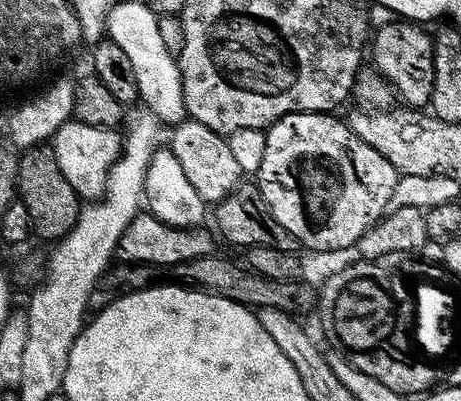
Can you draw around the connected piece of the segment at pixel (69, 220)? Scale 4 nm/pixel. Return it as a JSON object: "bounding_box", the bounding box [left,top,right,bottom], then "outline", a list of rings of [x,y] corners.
{"bounding_box":[17,143,80,243],"outline":[[[39,143],[23,148],[19,156],[19,181],[17,196],[28,207],[33,232],[49,243],[66,237],[76,223],[80,212],[78,192],[64,179],[60,163],[56,163],[53,144]]]}

